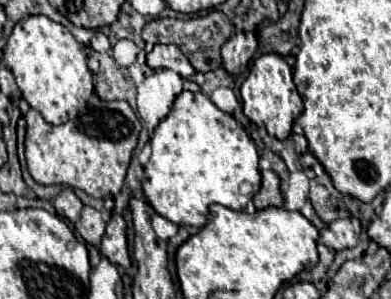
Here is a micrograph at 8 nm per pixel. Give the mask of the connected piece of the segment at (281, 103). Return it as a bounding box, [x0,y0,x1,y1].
[241,52,303,140]

